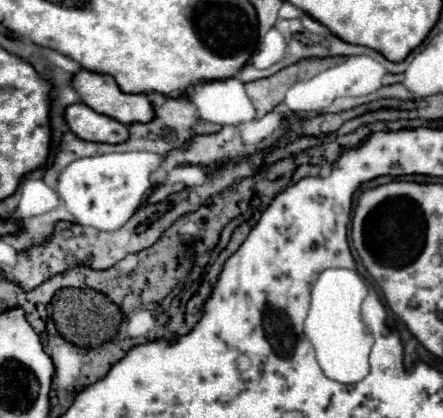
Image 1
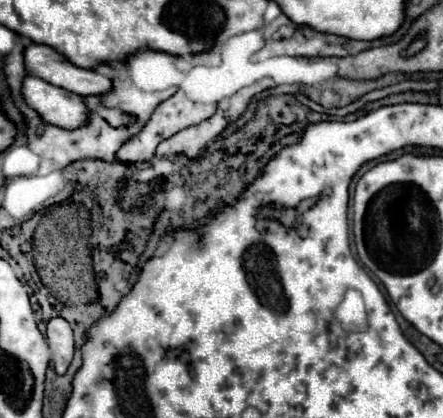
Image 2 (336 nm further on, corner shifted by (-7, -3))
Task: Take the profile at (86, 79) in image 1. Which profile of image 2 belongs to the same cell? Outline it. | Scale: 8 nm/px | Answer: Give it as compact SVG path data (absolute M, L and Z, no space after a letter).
M31 43L29 47L25 47L23 57L25 57L25 69L29 75L41 77L51 85L63 87L81 97L103 95L111 89L109 77L95 73L93 69L75 67L63 55L59 55L55 49L47 45Z

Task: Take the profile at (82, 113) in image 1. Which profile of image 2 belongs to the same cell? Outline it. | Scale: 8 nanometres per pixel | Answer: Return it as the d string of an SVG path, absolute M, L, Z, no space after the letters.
M25 77L21 85L21 95L25 103L51 125L75 129L85 125L87 121L87 107L79 95L55 87L39 77Z

